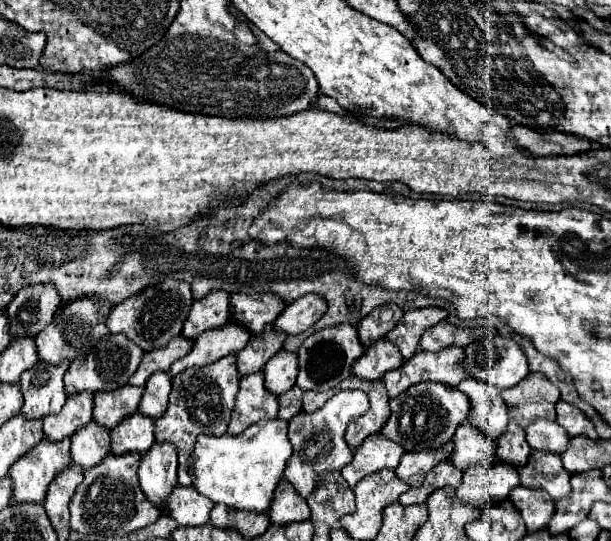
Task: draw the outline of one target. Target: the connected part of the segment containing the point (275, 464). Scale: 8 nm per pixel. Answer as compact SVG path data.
M281 418L261 420L239 436L223 434L217 438L201 434L193 448L193 488L215 504L225 504L237 510L267 512L273 490L283 478L285 462L291 452L293 448L287 440L287 422Z

